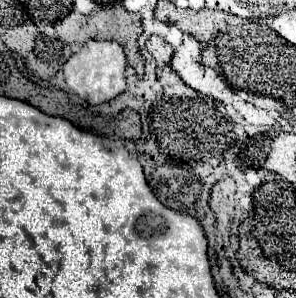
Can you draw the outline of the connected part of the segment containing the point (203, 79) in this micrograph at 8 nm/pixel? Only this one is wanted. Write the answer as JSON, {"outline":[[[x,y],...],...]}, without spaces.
{"outline":[[[185,35],[181,47],[173,53],[171,65],[179,73],[179,77],[195,91],[209,95],[209,97],[211,97],[211,93],[217,91],[219,81],[215,77],[219,77],[219,73],[215,69],[203,65],[201,45],[195,37]]]}

